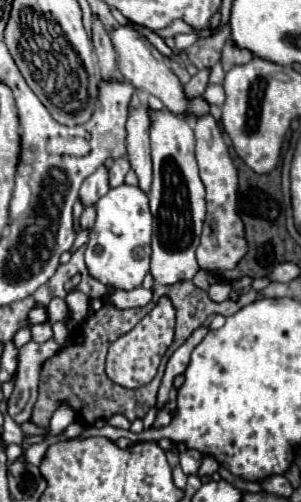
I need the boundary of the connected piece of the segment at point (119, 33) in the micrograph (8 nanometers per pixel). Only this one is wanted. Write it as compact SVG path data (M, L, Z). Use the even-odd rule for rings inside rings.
M119 26L119 28L111 30L109 34L111 34L113 48L117 52L117 68L135 88L157 96L167 106L167 110L171 110L173 114L189 112L191 116L197 116L197 114L207 114L209 112L209 104L203 98L195 98L193 102L185 102L185 94L181 94L181 82L169 70L169 66L165 62L165 56L161 56L161 52L157 48L153 48L147 42L147 38L143 38L137 30L133 30L129 26Z

